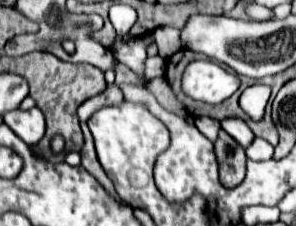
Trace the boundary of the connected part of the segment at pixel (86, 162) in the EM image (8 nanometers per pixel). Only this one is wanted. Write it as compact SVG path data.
M83 124L83 132L85 132L85 146L81 150L81 166L97 178L97 182L101 182L101 186L107 188L107 194L113 196L113 198L119 198L115 194L115 188L113 188L113 182L107 178L107 174L103 172L99 160L97 160L97 154L95 154L95 146L93 146L93 138L91 138L91 132L87 130L87 126Z

